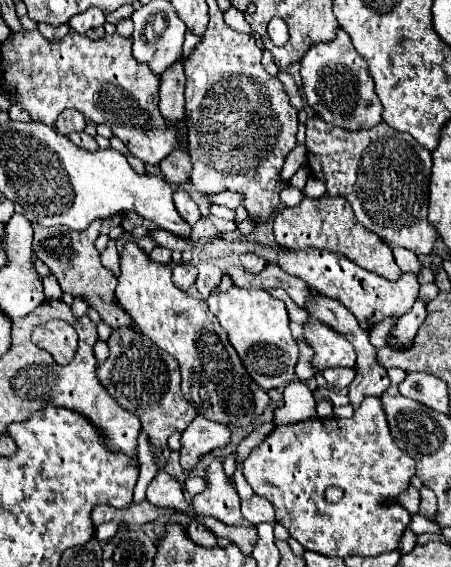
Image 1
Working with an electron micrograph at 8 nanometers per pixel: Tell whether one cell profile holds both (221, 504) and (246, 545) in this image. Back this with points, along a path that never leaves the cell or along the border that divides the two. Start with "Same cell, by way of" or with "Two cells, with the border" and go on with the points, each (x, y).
Two cells, with the border (197, 515), (202, 517), (216, 518), (217, 520), (220, 520), (223, 524), (228, 524), (229, 526), (251, 527), (252, 525)

